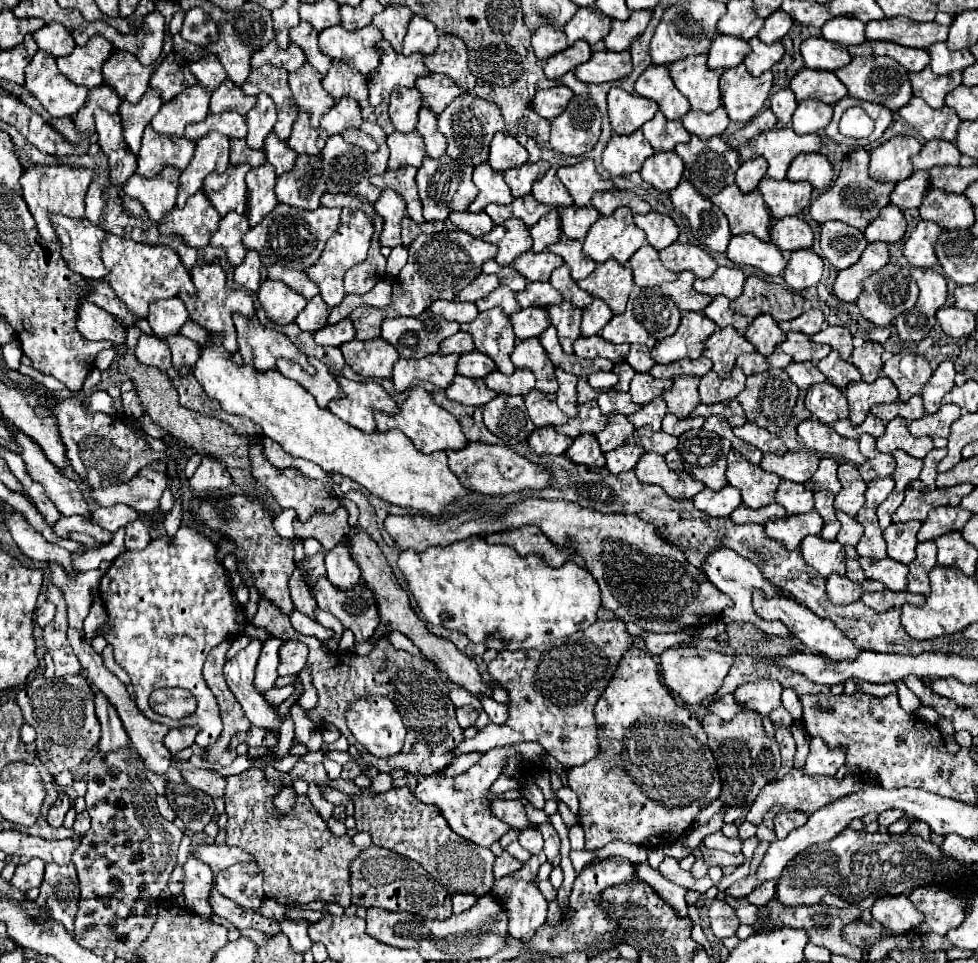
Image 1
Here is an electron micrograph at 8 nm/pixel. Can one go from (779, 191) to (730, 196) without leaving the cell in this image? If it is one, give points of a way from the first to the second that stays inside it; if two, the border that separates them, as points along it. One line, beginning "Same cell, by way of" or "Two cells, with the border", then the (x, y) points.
Two cells, with the border (758, 189), (762, 193), (764, 202), (768, 205), (774, 220)

